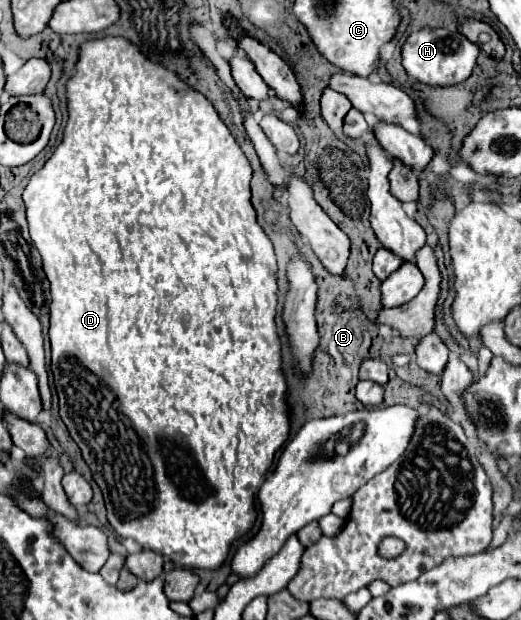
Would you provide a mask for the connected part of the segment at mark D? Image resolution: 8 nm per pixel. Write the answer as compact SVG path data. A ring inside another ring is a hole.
M115 37L97 39L97 41L89 41L89 43L85 43L81 47L81 51L79 51L79 63L77 63L77 73L67 83L67 97L69 97L69 121L67 121L67 127L65 127L65 133L63 133L63 141L55 149L53 157L31 177L29 185L23 191L23 201L27 205L29 233L31 233L31 239L33 239L35 247L39 249L39 253L43 257L43 269L45 269L45 275L47 275L47 279L51 283L51 305L49 305L49 309L51 309L51 327L49 327L49 341L51 341L51 359L53 359L55 387L57 387L57 395L59 395L59 413L61 413L63 423L69 429L69 435L79 445L79 449L83 453L83 459L85 459L85 463L89 465L89 469L93 473L93 481L103 491L105 505L107 505L107 521L109 521L109 525L123 539L131 537L143 549L157 551L157 553L169 557L179 567L215 571L215 569L219 569L227 561L227 557L231 553L231 545L239 537L247 535L253 529L255 519L257 519L255 495L257 495L259 487L263 485L263 481L267 479L267 473L273 469L273 457L275 457L275 453L289 439L289 431L291 431L291 409L287 405L287 391L289 391L289 387L287 387L287 381L285 381L285 375L283 375L283 349L281 349L279 329L277 329L277 323L275 323L275 317L277 317L277 293L279 293L277 261L275 261L273 243L267 237L267 233L263 231L263 227L257 223L257 213L255 213L255 209L251 205L251 187L249 187L249 183L251 183L251 173L253 171L251 171L251 165L249 165L245 153L235 143L231 131L223 125L223 121L219 121L219 115L215 113L213 105L201 93L195 93L195 91L187 89L187 85L183 85L183 81L179 81L175 77L175 73L171 73L171 71L163 69L161 65L155 65L147 57L143 57L139 53L139 49L135 49L135 45L131 45L123 37L121 39L115 39Z

